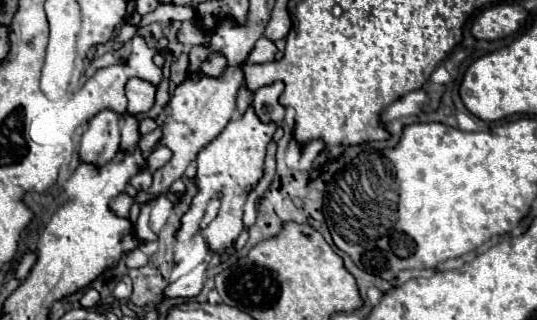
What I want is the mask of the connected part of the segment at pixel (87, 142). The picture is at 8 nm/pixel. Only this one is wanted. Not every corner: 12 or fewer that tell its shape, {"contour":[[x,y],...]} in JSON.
{"contour":[[103,109],[89,121],[79,155],[105,165],[119,153],[119,115]]}

